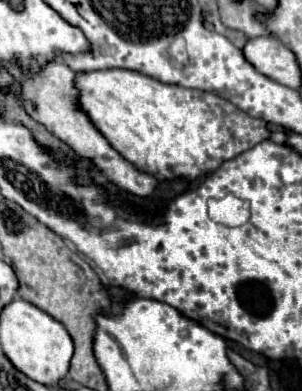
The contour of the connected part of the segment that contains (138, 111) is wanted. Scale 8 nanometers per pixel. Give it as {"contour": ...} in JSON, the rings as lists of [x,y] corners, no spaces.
{"contour":[[[130,69],[78,73],[74,85],[78,89],[78,107],[110,145],[138,169],[154,173],[158,179],[198,179],[270,137],[264,119],[248,117],[214,93],[164,85]]]}

